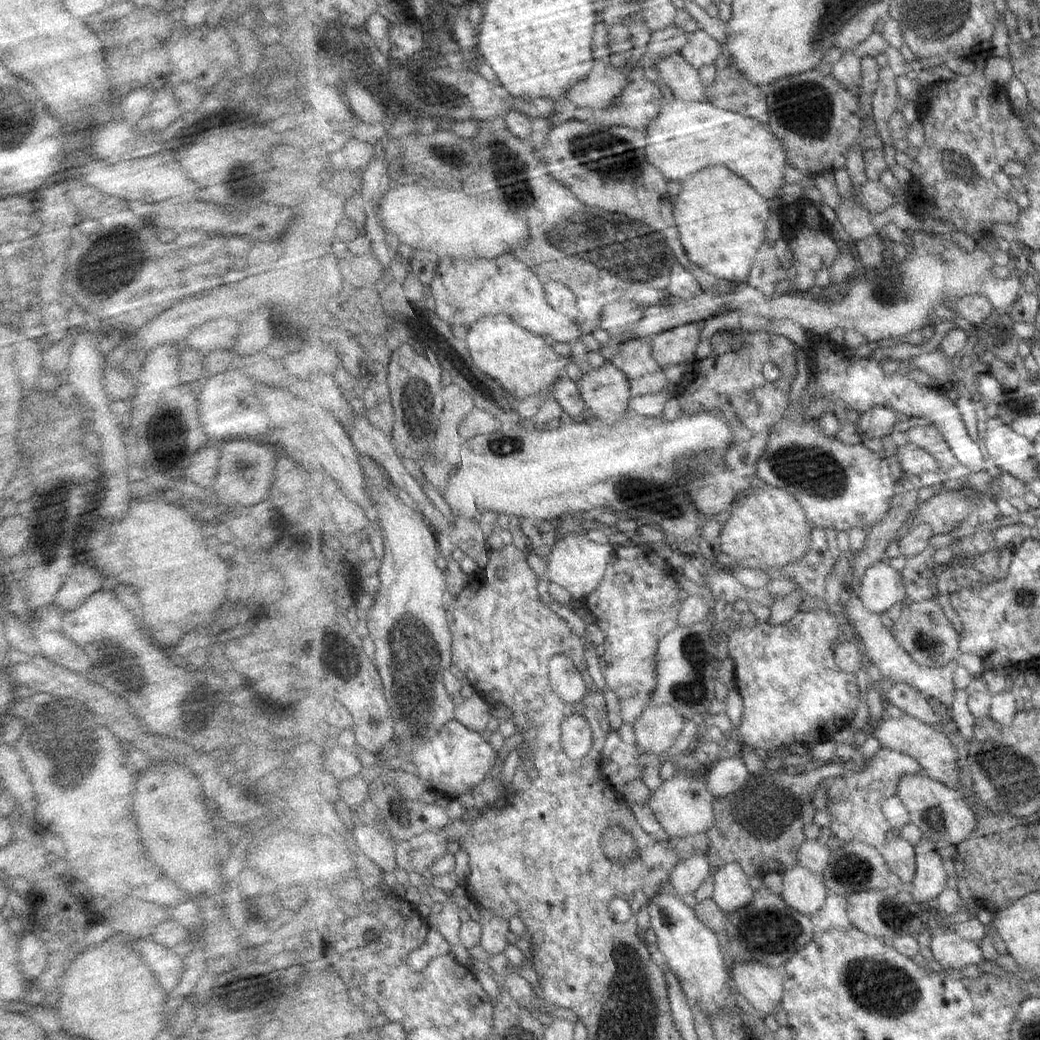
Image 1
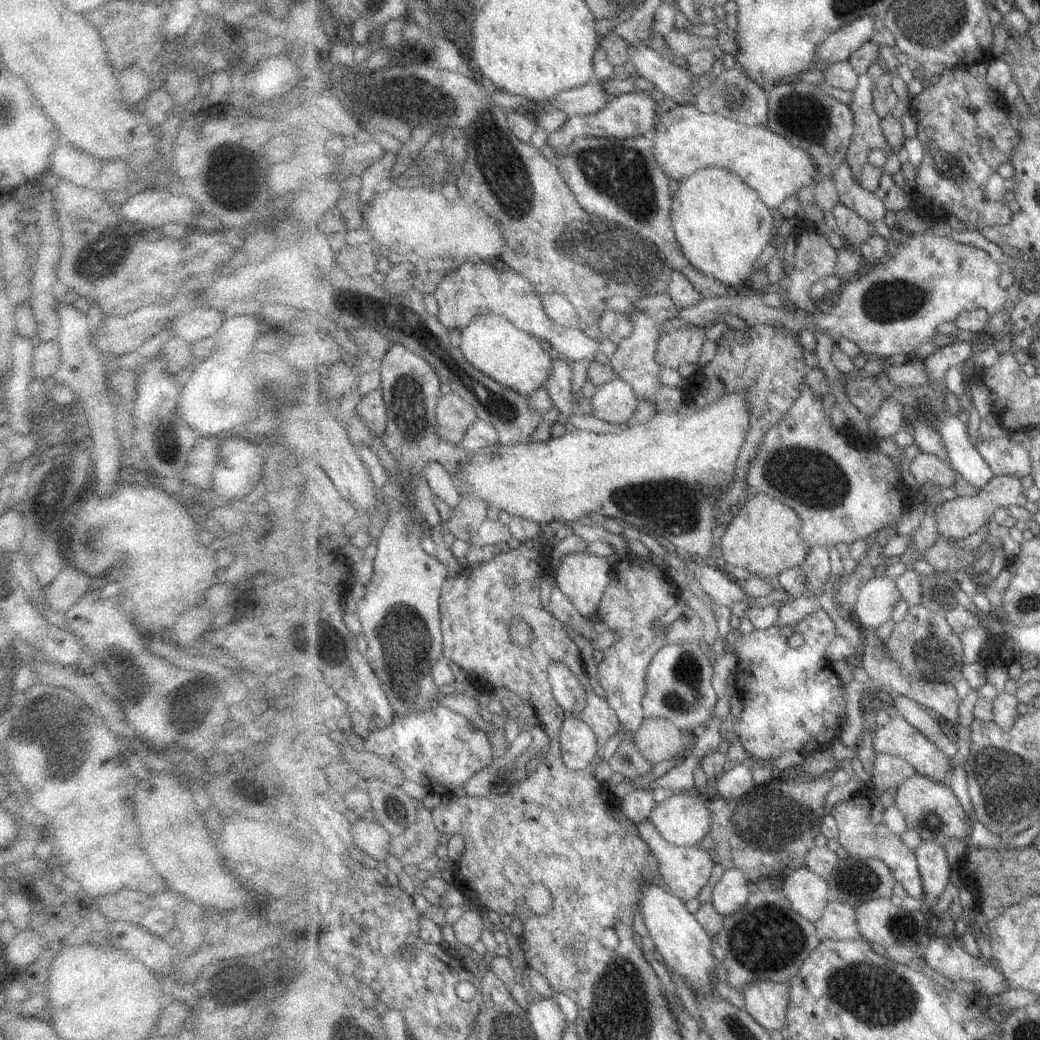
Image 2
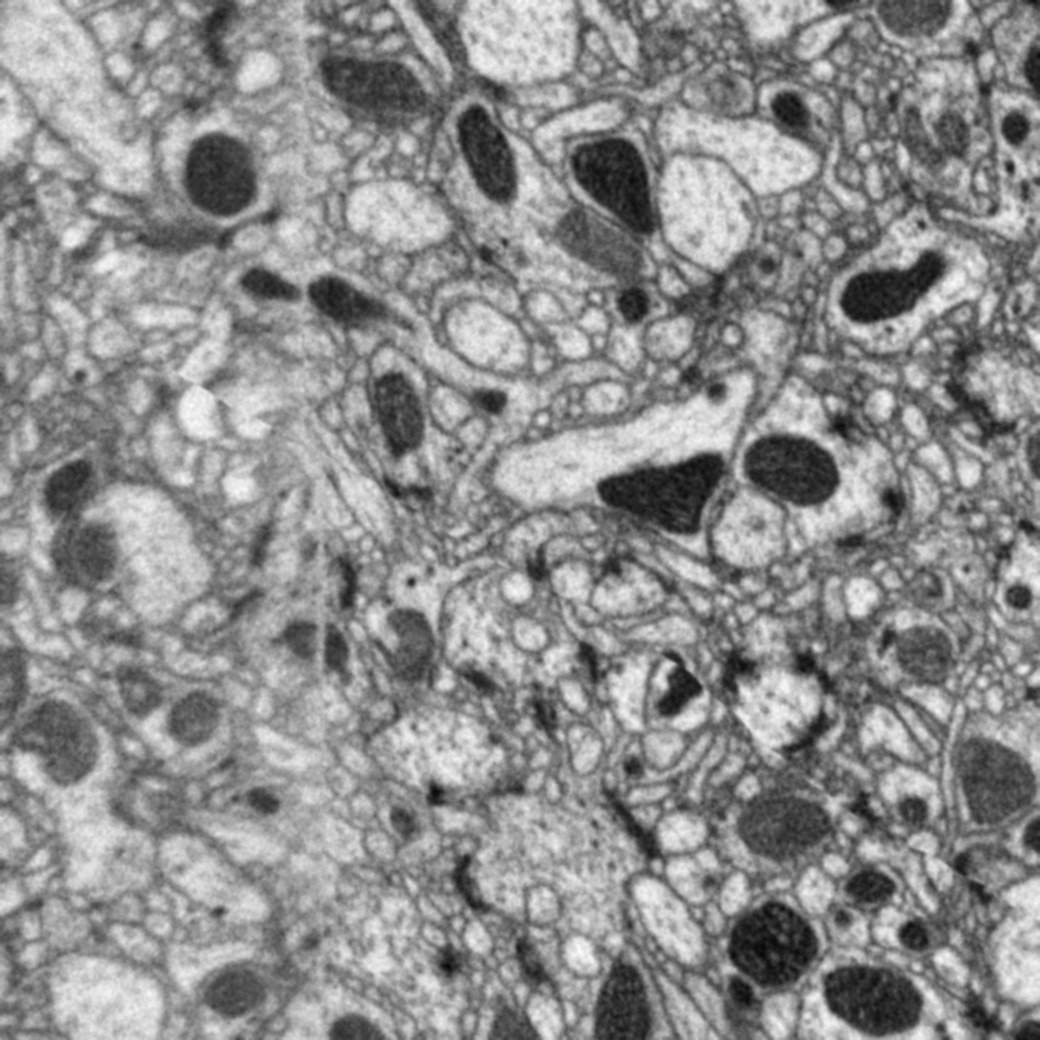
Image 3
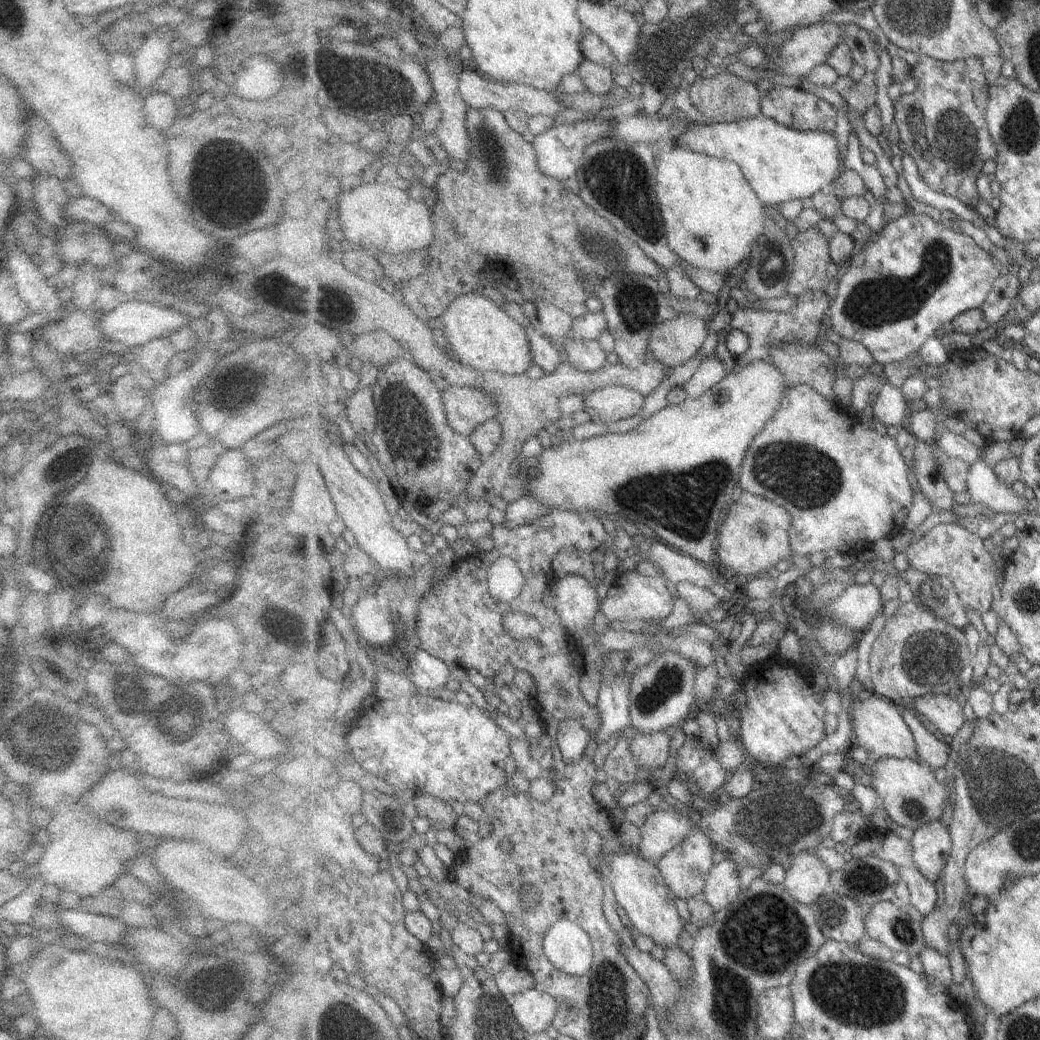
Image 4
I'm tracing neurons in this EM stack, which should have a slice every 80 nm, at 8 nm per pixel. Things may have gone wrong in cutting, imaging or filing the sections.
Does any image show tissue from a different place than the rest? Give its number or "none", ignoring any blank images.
none

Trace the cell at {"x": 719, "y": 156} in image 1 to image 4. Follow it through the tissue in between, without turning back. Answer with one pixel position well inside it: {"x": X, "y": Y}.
{"x": 783, "y": 164}

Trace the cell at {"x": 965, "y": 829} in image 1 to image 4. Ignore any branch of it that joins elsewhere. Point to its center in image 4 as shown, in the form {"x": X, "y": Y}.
{"x": 907, "y": 789}

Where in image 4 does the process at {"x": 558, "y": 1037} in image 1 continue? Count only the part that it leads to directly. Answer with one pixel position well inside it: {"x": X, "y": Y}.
{"x": 535, "y": 1010}

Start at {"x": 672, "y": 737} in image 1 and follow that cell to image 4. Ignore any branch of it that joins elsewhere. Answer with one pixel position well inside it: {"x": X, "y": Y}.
{"x": 653, "y": 750}

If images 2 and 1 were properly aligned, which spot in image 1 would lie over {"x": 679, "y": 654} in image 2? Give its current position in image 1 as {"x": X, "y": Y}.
{"x": 676, "y": 645}

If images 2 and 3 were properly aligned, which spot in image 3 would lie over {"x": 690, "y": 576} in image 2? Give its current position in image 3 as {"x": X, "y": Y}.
{"x": 681, "y": 570}

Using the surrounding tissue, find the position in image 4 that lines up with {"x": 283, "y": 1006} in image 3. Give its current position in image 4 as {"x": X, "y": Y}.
{"x": 274, "y": 1000}

